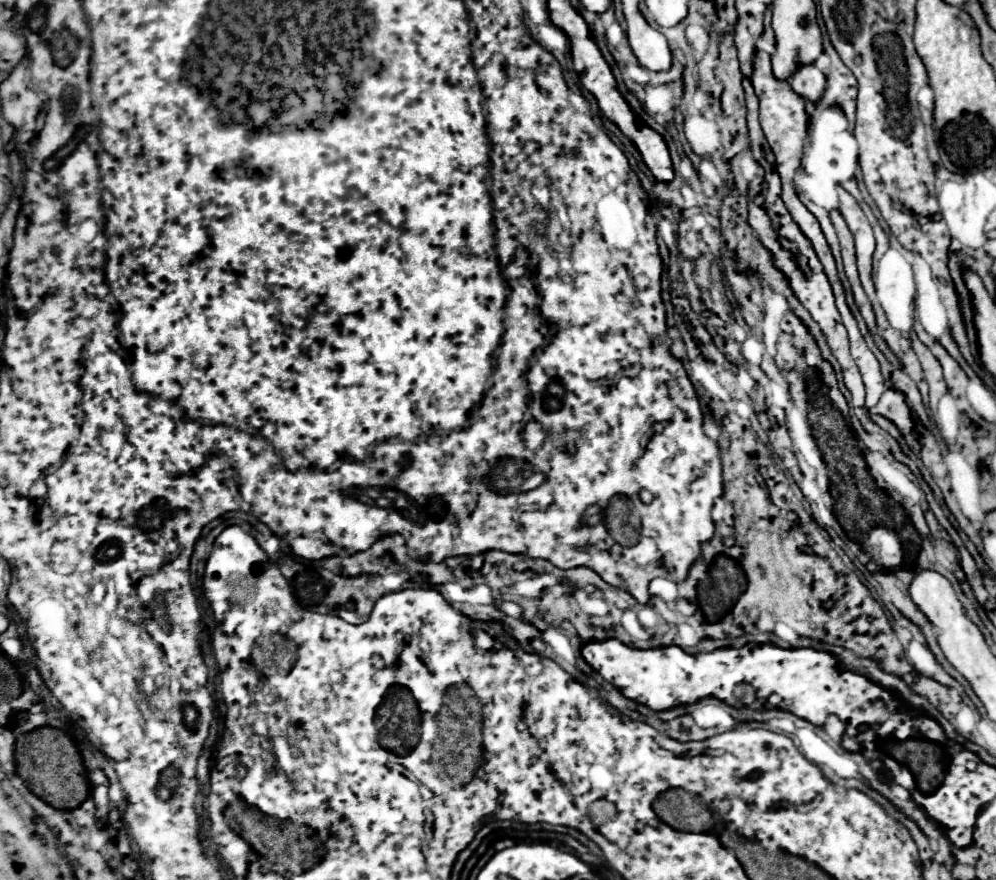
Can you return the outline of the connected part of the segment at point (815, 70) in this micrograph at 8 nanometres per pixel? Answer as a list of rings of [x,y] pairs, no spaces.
[[[801,65],[801,69],[797,69],[793,77],[789,77],[789,85],[801,97],[817,103],[825,89],[825,75],[817,65]]]

